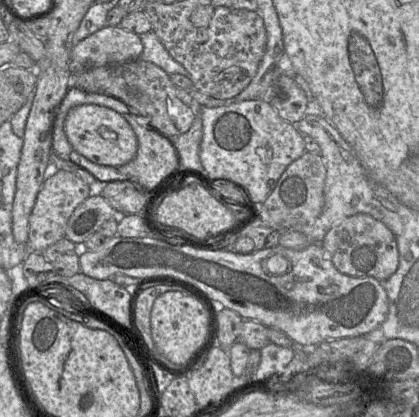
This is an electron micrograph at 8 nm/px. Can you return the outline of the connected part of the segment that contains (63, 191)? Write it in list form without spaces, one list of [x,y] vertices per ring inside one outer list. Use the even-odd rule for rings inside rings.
[[[52,170],[37,195],[29,217],[29,251],[42,252],[65,237],[66,226],[74,210],[92,195],[92,188],[77,175],[65,170]]]

